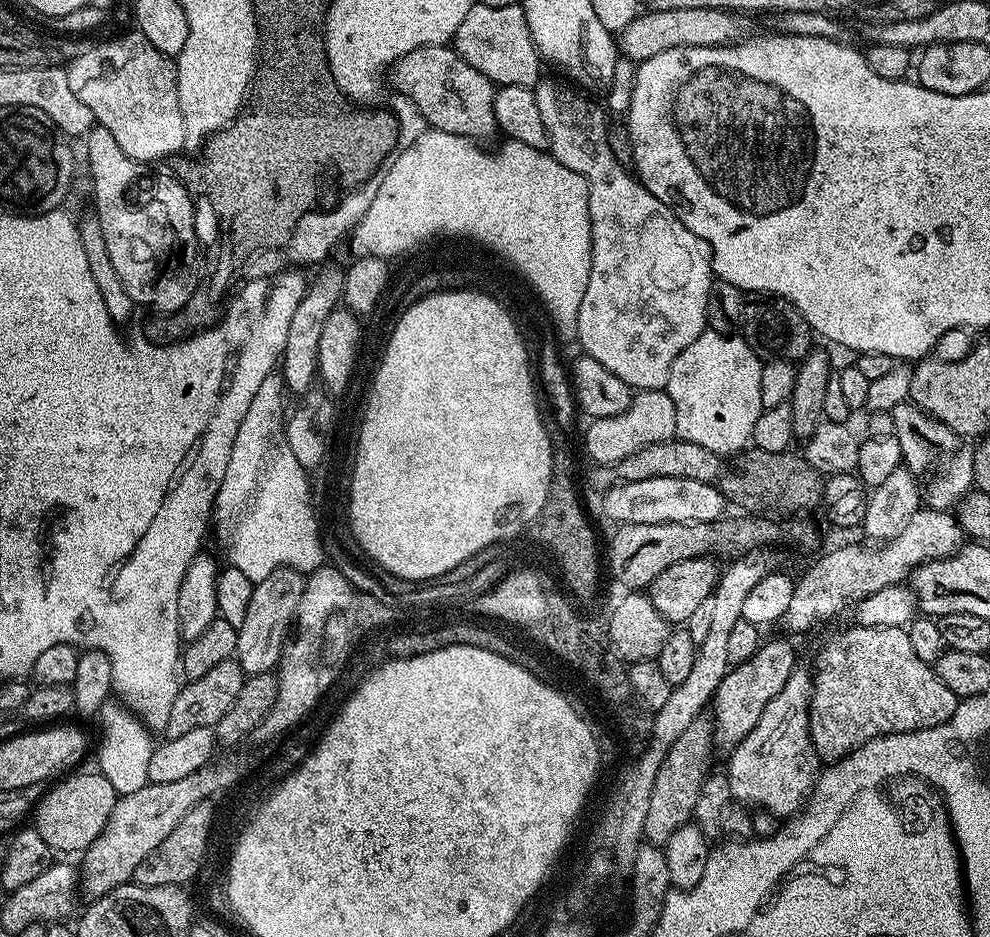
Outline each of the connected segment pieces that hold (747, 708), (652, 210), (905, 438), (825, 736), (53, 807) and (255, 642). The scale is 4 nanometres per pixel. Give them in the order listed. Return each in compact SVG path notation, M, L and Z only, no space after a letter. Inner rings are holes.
M765 639L759 650L744 664L737 664L722 678L714 697L714 744L717 749L731 750L740 745L754 730L762 710L770 703L770 698L786 686L786 678L798 666L796 648L788 640Z
M541 78L534 89L536 101L538 102L538 114L542 114L542 126L546 126L548 135L547 151L562 166L574 170L588 184L588 209L590 210L590 222L592 223L592 261L590 262L590 282L586 282L586 294L582 294L582 306L578 306L578 322L576 323L575 339L580 339L583 351L590 358L602 362L610 374L618 374L622 382L626 382L633 390L647 390L659 388L664 390L667 386L667 379L670 378L671 364L678 354L690 346L692 342L706 329L708 315L706 314L706 298L710 294L710 286L714 279L712 271L712 253L708 251L707 244L699 240L690 230L686 230L684 223L674 215L674 213L663 210L663 204L654 194L645 190L644 185L629 169L621 166L620 160L610 150L608 141L609 121L604 121L605 109L595 104L592 100L587 100L583 91L577 90L571 83L563 82L559 84L556 80Z
M905 402L894 406L890 414L890 432L898 438L903 467L908 468L912 477L916 479L921 501L927 507L947 512L955 509L956 505L973 491L973 445L965 437L950 430L950 426L938 422L916 404Z
M851 626L840 632L816 656L812 678L812 701L808 707L808 725L817 757L831 766L852 755L857 748L879 736L902 734L938 726L954 714L958 699L945 685L931 663L916 653L909 634L902 628Z
M101 771L75 772L68 774L73 776L68 776L65 780L57 779L34 809L34 826L38 834L42 834L42 842L46 842L46 846L56 854L83 854L104 832L118 799L115 787Z
M278 568L268 578L254 584L250 594L250 607L246 609L246 618L242 618L242 626L236 629L238 642L234 659L248 675L272 672L280 663L280 655L290 636L298 602L304 593L306 576L293 568Z

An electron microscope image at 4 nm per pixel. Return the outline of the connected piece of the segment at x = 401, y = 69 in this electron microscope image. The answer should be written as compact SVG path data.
M427 44L410 54L406 54L401 60L396 61L396 88L401 97L414 102L414 105L424 115L425 125L429 129L445 132L446 134L458 134L467 136L470 140L484 142L487 136L497 135L496 127L496 89L486 74L478 74L470 62L466 62L455 50L455 47L442 44Z

